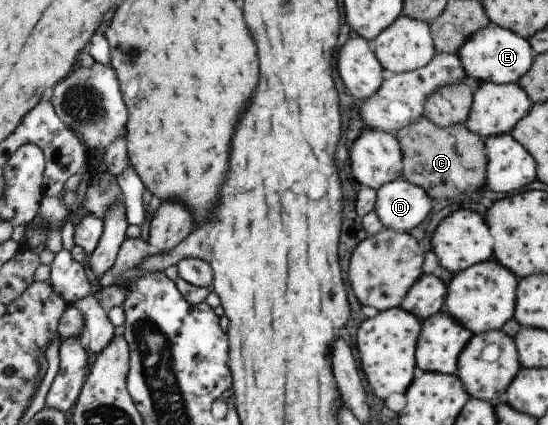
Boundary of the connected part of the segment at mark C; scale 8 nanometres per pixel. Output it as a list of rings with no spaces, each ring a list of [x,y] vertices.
[[[421,116],[393,135],[400,143],[404,155],[400,176],[425,189],[425,193],[432,199],[469,195],[485,187],[485,141],[481,136],[468,131],[464,125],[437,127]]]

